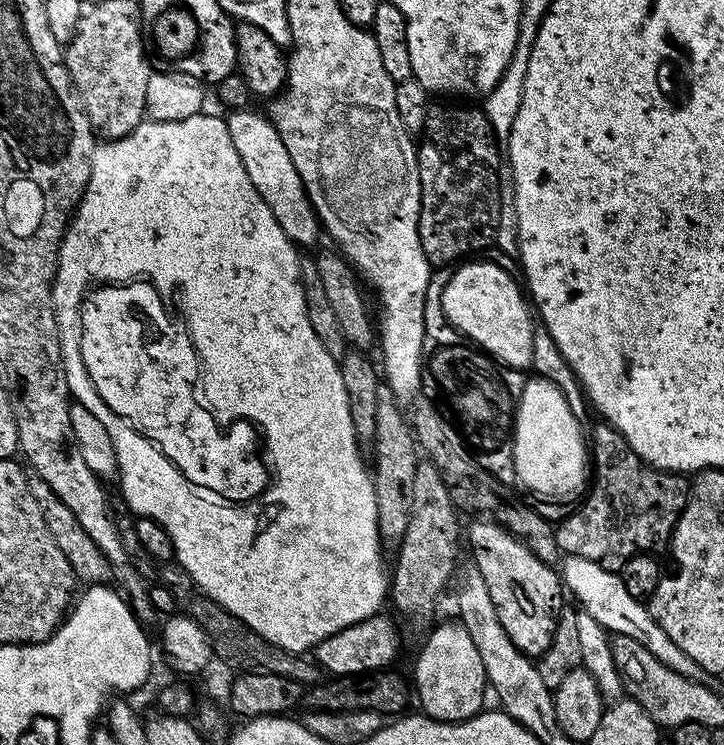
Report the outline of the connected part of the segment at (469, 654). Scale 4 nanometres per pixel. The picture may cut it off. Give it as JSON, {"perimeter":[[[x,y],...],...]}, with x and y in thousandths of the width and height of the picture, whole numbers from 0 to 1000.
{"perimeter":[[[608,838],[586,859],[580,877],[575,881],[575,918],[572,913],[572,934],[580,938],[584,960],[595,966],[613,966],[619,972],[630,972],[634,966],[648,966],[651,961],[663,960],[669,950],[669,925],[674,918],[660,868],[644,848],[638,838]]]}

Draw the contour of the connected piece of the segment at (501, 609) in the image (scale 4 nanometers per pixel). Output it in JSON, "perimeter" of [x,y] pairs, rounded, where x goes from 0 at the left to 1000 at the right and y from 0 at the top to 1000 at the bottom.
{"perimeter":[[[657,695],[653,698],[657,699],[655,699],[648,709],[644,709],[644,717],[646,711],[646,730],[652,734],[652,749],[649,749],[651,756],[657,758],[671,779],[673,791],[677,792],[677,804],[682,808],[682,815],[688,821],[688,831],[693,834],[693,840],[699,846],[699,851],[704,855],[704,862],[710,862],[710,867],[715,867],[715,872],[721,872],[721,878],[727,878],[731,883],[743,883],[754,874],[754,871],[757,871],[760,862],[768,850],[768,830],[773,826],[773,817],[776,815],[776,807],[773,807],[773,795],[776,796],[775,774],[771,772],[769,764],[764,761],[764,758],[750,757],[749,753],[746,753],[746,750],[739,746],[709,714],[699,713],[696,707],[691,703],[684,703],[677,695]]]}

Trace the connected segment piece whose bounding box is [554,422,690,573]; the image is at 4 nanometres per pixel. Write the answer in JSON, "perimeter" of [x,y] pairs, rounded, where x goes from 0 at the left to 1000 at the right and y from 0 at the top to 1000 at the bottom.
{"perimeter":[[[829,566],[819,577],[818,591],[815,585],[815,628],[818,656],[814,658],[807,678],[797,687],[786,686],[765,709],[769,737],[780,748],[809,749],[843,768],[855,769],[872,746],[880,746],[884,741],[905,742],[905,736],[912,736],[916,730],[919,734],[927,726],[928,711],[950,672],[953,644],[949,638],[920,634],[914,628],[891,623],[885,612],[876,609],[855,577],[838,566]]]}

